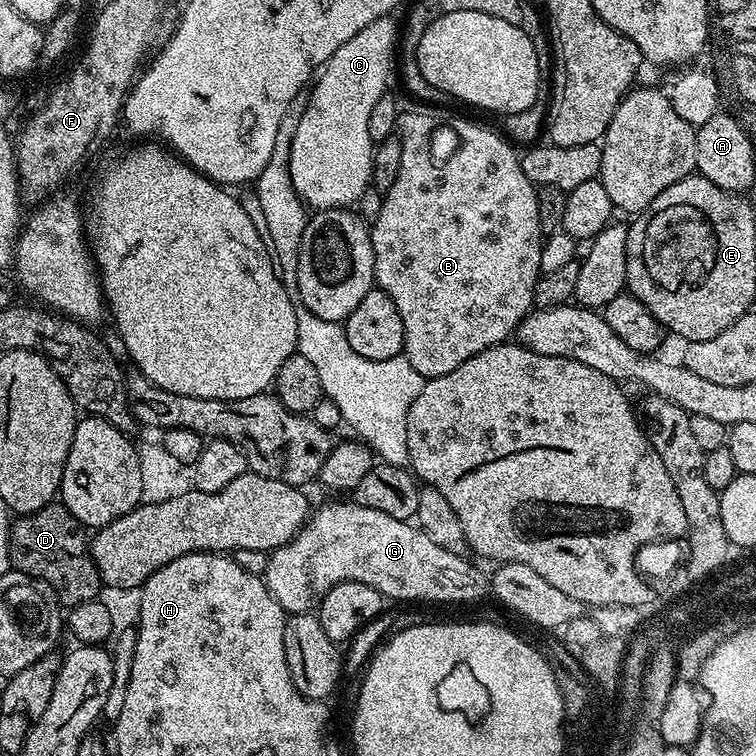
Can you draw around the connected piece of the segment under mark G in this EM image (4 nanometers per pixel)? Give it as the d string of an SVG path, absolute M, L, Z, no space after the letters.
M346 500L315 509L295 538L269 555L262 578L272 597L289 615L317 609L322 598L344 581L362 581L390 600L448 604L487 595L487 571L475 569L469 562L467 557L435 545L417 525Z

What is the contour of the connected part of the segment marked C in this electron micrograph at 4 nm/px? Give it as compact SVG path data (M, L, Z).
M383 16L370 22L370 26L362 26L362 30L358 30L350 42L334 50L307 93L308 105L304 112L299 113L289 148L288 166L293 188L309 209L348 208L355 205L371 185L374 141L370 138L370 114L389 91L392 63L395 65L398 60L398 24L394 21L392 16Z

